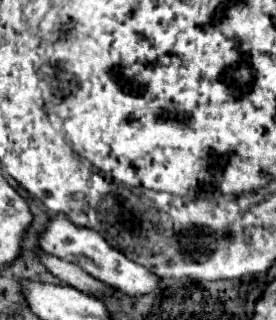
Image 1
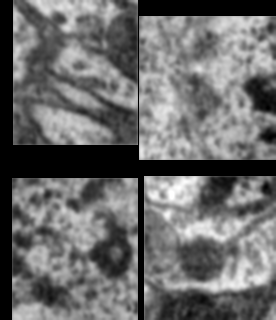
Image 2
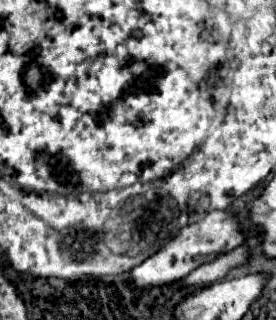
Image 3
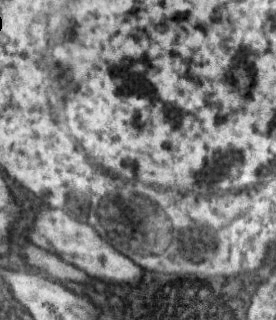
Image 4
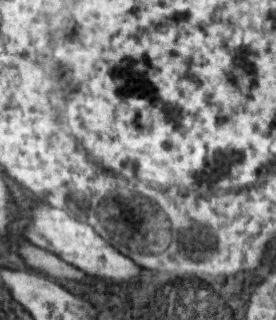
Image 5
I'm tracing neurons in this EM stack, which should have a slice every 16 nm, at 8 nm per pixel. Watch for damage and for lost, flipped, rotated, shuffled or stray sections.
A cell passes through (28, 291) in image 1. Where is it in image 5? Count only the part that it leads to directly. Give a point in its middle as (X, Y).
(51, 306)

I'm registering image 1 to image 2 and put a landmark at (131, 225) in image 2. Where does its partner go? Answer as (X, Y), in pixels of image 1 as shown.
(258, 48)

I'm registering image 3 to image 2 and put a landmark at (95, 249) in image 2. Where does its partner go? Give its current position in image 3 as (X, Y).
(53, 72)

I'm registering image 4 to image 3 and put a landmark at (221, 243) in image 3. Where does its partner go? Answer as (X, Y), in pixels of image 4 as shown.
(54, 243)

